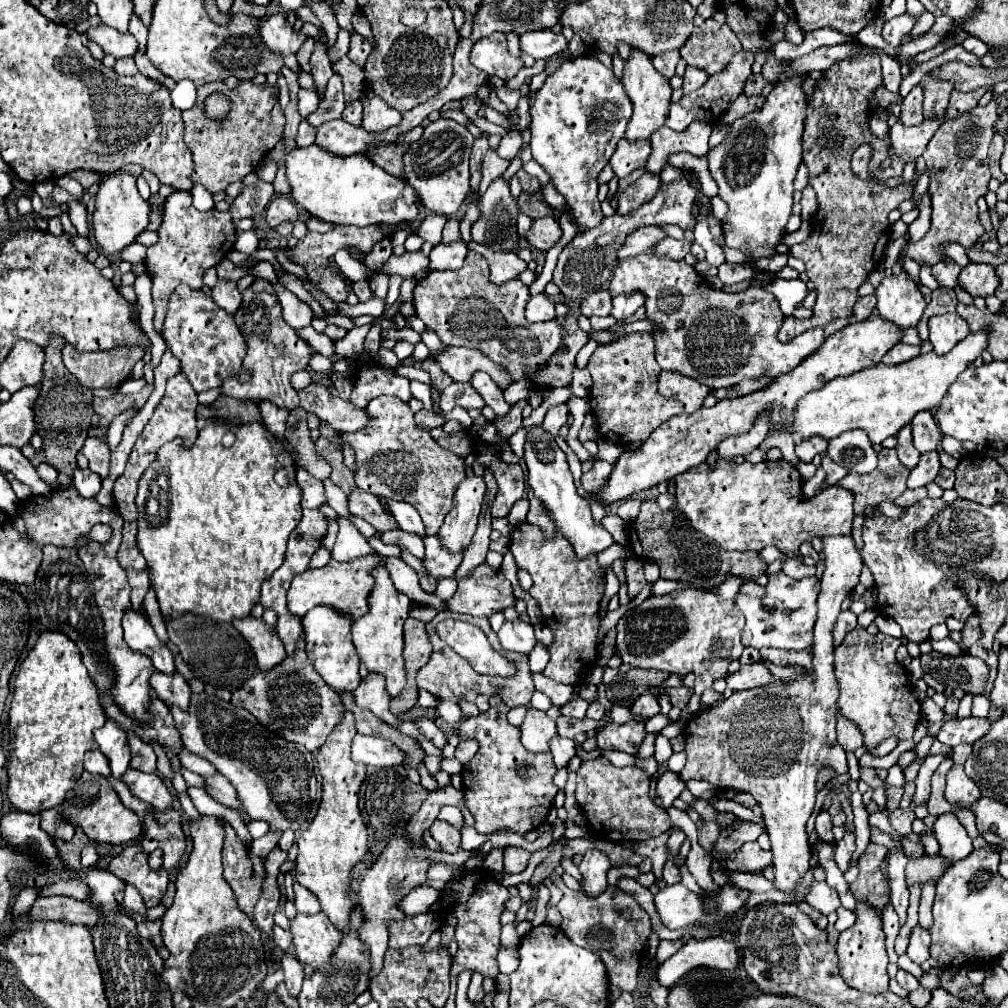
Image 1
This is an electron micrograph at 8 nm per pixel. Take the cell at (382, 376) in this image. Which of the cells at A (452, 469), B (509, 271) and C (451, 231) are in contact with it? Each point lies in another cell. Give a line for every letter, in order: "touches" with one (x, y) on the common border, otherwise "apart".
A: touches (387, 394)
B: apart
C: apart

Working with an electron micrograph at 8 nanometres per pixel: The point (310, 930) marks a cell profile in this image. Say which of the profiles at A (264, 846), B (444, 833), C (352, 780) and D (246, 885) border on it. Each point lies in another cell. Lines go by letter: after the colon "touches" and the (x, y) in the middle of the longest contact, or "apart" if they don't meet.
A: apart
B: apart
C: touches (331, 922)
D: apart

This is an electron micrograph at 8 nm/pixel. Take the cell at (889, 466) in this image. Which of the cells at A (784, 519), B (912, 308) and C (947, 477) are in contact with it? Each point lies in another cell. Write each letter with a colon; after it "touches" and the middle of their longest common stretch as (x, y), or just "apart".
A: touches (851, 493)
B: apart
C: apart

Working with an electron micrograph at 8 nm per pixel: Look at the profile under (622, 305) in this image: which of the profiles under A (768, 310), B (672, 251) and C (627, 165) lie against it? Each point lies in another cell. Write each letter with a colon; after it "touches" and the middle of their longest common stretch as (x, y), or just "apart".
A: touches (632, 294)
B: apart
C: apart

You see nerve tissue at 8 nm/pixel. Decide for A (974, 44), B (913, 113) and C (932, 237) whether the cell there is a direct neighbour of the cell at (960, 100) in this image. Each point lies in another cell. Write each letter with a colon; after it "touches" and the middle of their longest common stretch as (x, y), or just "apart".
A: apart
B: apart
C: touches (963, 114)

